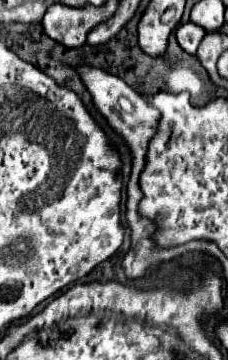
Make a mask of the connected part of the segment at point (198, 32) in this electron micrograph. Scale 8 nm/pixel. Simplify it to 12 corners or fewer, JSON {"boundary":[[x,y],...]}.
{"boundary":[[193,22],[181,24],[177,34],[179,46],[195,54],[205,30]]}

